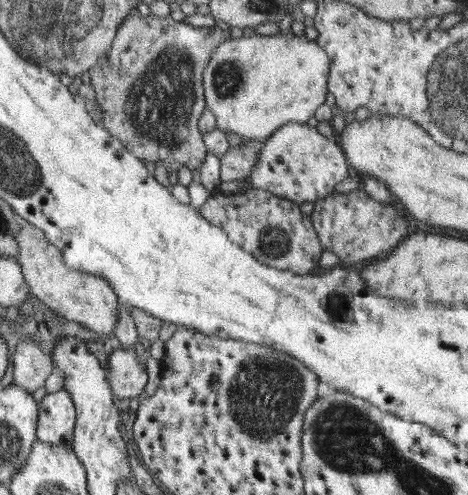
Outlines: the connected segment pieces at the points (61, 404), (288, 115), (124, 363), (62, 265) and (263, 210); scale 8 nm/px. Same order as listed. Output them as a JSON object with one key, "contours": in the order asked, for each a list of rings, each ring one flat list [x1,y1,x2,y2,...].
{"contours":[[[65,388,42,398,38,424,38,438,41,441,53,445,72,445,76,424,76,405]],[[242,36,238,39,229,38,217,47,217,50,210,55,210,63,204,72,204,84,206,94,206,104,217,117,218,129,225,132,235,133,242,140,253,140,258,143,266,141,279,128,283,128,287,123,303,123,309,122,315,112,319,110,321,104,325,104,327,100,327,92,329,92,329,76,331,76,332,60,329,58,328,52,317,42,317,40,309,40,305,36]],[[134,349,115,351,106,368,115,398,142,399,149,374,146,362,137,356]],[[21,216,19,222,23,227,21,231,17,231,17,242,21,246,17,259,23,268,31,293,53,312,83,323,104,336,113,336,119,323,120,299,112,284,101,276,72,269,64,259,61,249,53,245,43,229]],[[247,187,235,195,211,195,199,208,203,216,214,225,224,228,229,236,273,268,309,275,319,267,324,248,311,216,301,212,299,204,274,195,259,187]]]}

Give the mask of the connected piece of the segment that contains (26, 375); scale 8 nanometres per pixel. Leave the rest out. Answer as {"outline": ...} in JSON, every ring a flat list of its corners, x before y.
{"outline":[[22,341,13,354,13,381,33,394,45,386,56,369,54,358,34,341]]}

